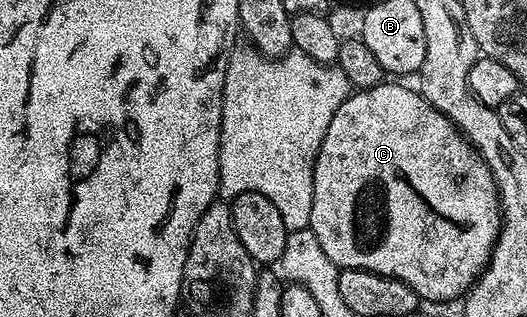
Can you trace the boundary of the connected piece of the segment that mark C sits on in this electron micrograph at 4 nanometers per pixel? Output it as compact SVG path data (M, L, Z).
M382 82L372 88L352 91L350 96L337 106L337 114L333 114L333 122L329 122L329 130L325 130L325 142L321 142L321 150L317 154L317 162L313 170L313 214L311 215L310 230L317 236L321 249L329 260L342 270L356 268L372 272L378 276L388 276L394 280L405 282L420 298L427 300L455 300L466 293L475 283L480 272L487 266L487 259L499 236L501 223L501 209L499 207L499 193L495 190L495 183L490 170L479 153L472 148L470 142L460 134L453 122L441 114L414 87L406 88L403 82Z

